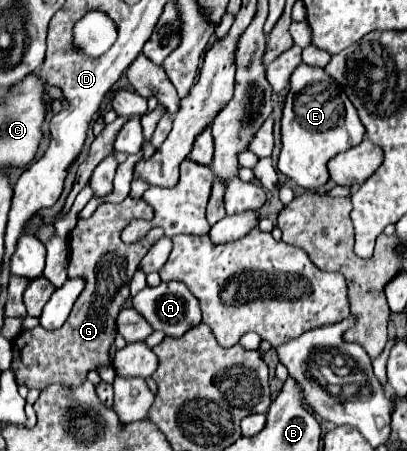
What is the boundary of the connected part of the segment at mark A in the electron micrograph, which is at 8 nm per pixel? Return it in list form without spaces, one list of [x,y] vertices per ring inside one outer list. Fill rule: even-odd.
[[[160,283],[150,291],[150,299],[144,307],[142,291],[132,297],[132,307],[152,325],[154,331],[164,331],[170,337],[178,337],[202,321],[198,299],[184,283]]]

